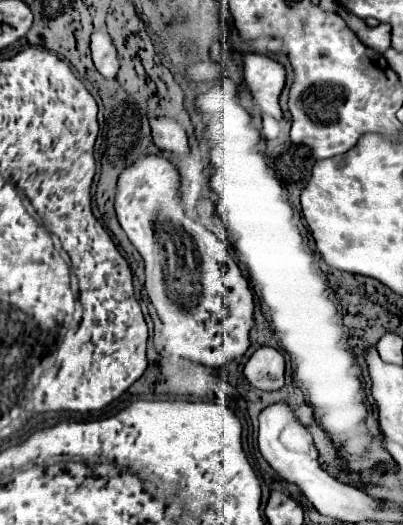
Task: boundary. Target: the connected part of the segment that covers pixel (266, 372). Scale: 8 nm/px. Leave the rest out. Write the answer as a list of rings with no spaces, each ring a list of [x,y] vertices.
[[[260,347],[248,359],[244,375],[256,389],[274,391],[284,385],[284,371],[284,355],[274,347]]]

